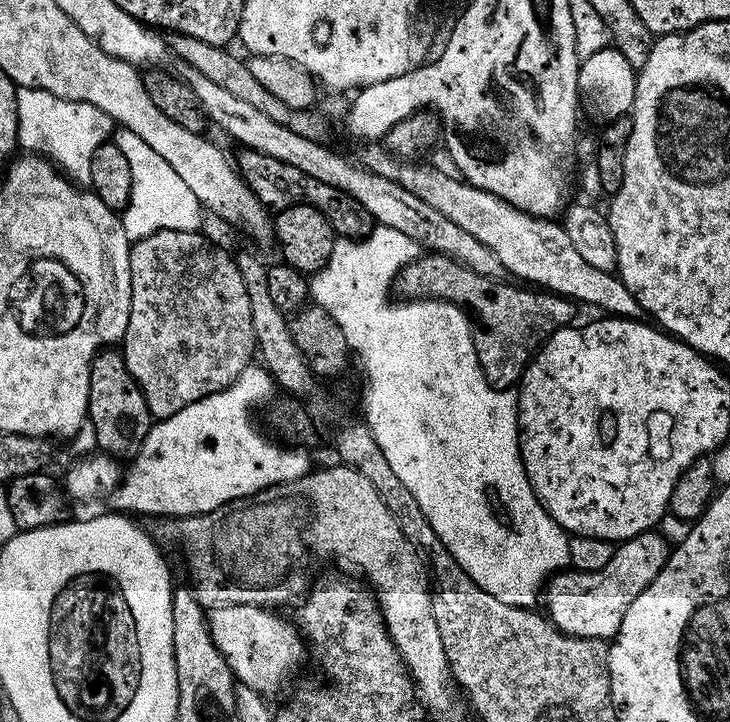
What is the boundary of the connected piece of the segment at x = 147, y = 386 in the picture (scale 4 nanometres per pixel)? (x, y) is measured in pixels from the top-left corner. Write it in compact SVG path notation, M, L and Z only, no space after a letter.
M159 231L130 247L132 305L122 341L124 361L146 398L153 417L178 414L190 402L198 402L228 388L239 378L256 352L254 322L250 322L250 294L242 282L240 265L224 248L211 244L203 231Z

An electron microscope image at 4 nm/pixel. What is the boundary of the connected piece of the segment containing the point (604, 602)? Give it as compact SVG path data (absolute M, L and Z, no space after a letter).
M649 530L623 541L616 548L614 558L610 558L602 570L557 572L542 592L548 619L567 636L611 641L618 634L618 626L622 626L622 618L626 618L626 610L630 610L630 602L658 578L662 566L668 561L669 551L670 544L660 532Z

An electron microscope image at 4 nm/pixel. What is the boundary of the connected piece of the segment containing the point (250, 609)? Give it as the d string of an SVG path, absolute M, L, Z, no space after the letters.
M259 604L218 606L207 613L210 638L218 646L218 654L226 658L232 675L239 683L258 690L265 698L273 698L292 680L306 656L306 641L291 619L275 616L275 611Z

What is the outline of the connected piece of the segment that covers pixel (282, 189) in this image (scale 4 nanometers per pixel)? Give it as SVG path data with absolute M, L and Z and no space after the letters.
M244 150L241 153L240 160L238 159L238 171L265 208L279 210L291 204L309 204L322 210L322 214L326 214L337 237L359 238L368 235L370 217L367 210L342 190L334 186L326 186L326 182L318 182L318 178L310 178L310 174L302 174L298 166L290 166L290 162L270 158L270 154L253 150Z

